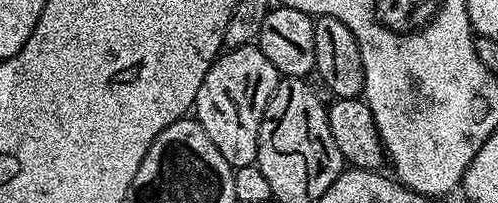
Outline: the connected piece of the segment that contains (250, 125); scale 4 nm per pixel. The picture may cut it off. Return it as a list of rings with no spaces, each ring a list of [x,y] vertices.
[[[258,44],[220,52],[209,67],[201,83],[201,91],[197,91],[193,117],[201,127],[205,127],[205,135],[213,139],[213,147],[225,155],[232,169],[256,164],[263,112],[280,79],[281,74],[273,67],[273,63],[269,63],[269,59],[265,59]]]

